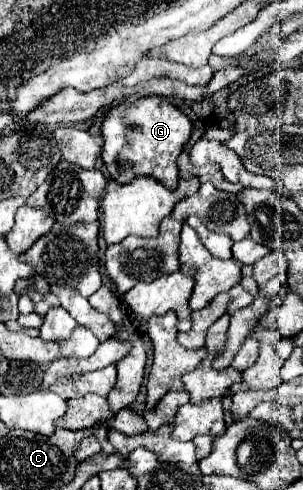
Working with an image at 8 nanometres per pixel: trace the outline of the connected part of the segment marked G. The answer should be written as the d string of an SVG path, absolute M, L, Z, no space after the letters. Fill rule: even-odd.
M146 96L146 98L136 98L136 100L124 100L118 106L110 108L108 114L104 116L104 122L102 122L102 138L104 138L102 160L104 160L112 180L116 180L118 184L128 184L136 176L152 176L158 182L162 182L168 190L172 190L178 186L178 180L180 180L176 158L180 156L184 144L188 142L190 132L192 132L192 124L190 124L188 116L162 96Z

